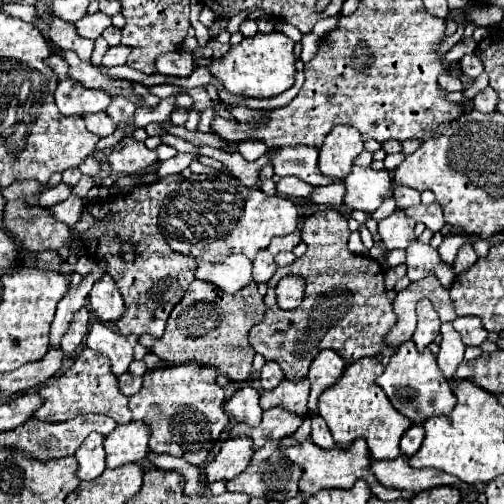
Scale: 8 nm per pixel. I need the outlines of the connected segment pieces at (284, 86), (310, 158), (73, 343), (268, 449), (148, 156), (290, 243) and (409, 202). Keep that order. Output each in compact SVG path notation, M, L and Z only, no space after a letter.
M257 34L255 38L243 38L241 44L231 46L229 54L213 60L209 66L211 74L223 82L225 90L245 98L271 98L289 90L295 82L295 42L285 34Z
M313 146L279 148L271 154L271 164L279 178L295 176L311 186L327 186L333 182L317 168L317 148Z
M81 308L77 312L77 316L73 316L73 320L65 332L65 338L61 338L61 350L67 356L71 356L83 344L87 330L89 330L89 310Z
M265 444L263 448L259 448L253 454L251 464L233 480L227 482L227 490L229 492L245 492L249 496L259 496L259 498L267 498L267 500L287 500L299 494L299 478L301 478L301 466L293 464L291 460L285 460L285 456L281 456L281 452L277 452L277 444Z
M133 128L125 130L123 146L107 156L107 162L113 172L123 172L129 176L141 176L149 166L157 164L157 152L149 150L143 142L133 140Z
M297 230L297 232L293 232L293 234L287 234L287 236L281 236L281 238L273 238L273 242L269 244L267 250L275 256L275 254L279 254L279 252L291 252L299 242L301 242L301 234L299 234L299 230Z
M397 186L393 196L395 196L399 208L409 208L409 206L415 206L421 202L421 194L409 186Z

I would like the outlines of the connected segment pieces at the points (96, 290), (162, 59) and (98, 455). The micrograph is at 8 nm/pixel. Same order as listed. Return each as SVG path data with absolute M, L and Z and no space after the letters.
M109 274L99 278L89 296L91 308L101 322L117 322L125 314L125 302Z
M171 52L171 54L163 54L157 58L157 70L159 74L167 74L167 76L189 76L195 70L195 62L193 62L193 54L191 52Z
M89 434L87 440L81 444L81 448L75 452L75 458L79 462L77 476L81 480L93 480L103 474L107 468L105 464L105 450L103 450L103 436L101 434Z

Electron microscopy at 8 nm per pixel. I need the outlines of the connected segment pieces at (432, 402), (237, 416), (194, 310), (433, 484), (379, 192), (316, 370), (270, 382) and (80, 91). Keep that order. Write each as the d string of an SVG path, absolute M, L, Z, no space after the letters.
M413 340L403 342L399 350L389 358L389 364L385 366L385 372L377 378L377 384L385 390L395 410L399 410L415 424L421 424L431 416L449 414L455 406L455 394L451 392L449 382L441 374L433 352L431 350L419 352Z
M251 386L241 388L225 402L225 412L235 420L249 426L261 424L261 406L259 406L259 392Z
M193 280L181 302L173 308L163 338L143 340L141 336L139 342L167 364L199 362L217 368L233 382L245 382L249 380L251 362L255 356L253 346L247 342L247 334L251 326L263 318L263 314L265 304L263 296L257 292L257 282L247 284L241 292L227 294L213 284Z
M399 456L397 460L373 460L371 468L377 480L387 488L423 492L423 490L437 488L437 486L457 486L461 490L473 490L471 484L461 484L461 480L437 468L415 470L407 464L405 456Z
M353 166L351 174L345 178L345 186L345 206L351 210L363 210L367 214L373 214L389 196L391 180L387 170L375 172L373 168Z
M323 350L319 352L319 356L311 362L309 368L309 382L311 382L311 396L309 396L309 416L319 414L317 412L317 400L323 394L325 388L333 386L339 376L345 370L345 360L341 360L341 356L333 350Z
M265 362L263 370L261 370L261 388L265 390L273 390L281 380L283 380L283 372L279 368L277 362Z
M61 80L55 92L55 104L63 116L83 116L105 112L111 96L101 90L89 90L73 80Z

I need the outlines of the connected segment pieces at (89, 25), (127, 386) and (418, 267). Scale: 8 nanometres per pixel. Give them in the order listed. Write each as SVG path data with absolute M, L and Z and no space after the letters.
M97 12L93 16L83 16L81 20L75 22L75 30L79 36L83 38L89 38L89 40L95 40L103 34L105 28L111 26L111 18L103 12Z
M127 371L118 377L118 384L120 391L123 392L125 396L131 396L131 394L136 394L137 390L141 388L143 380L141 380L139 376L135 376Z
M413 240L407 248L407 276L411 282L419 282L429 274L437 276L437 280L445 288L449 288L455 278L455 272L439 260L439 254L435 248Z

